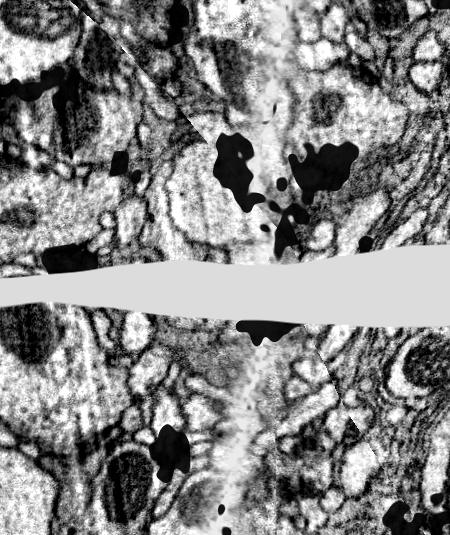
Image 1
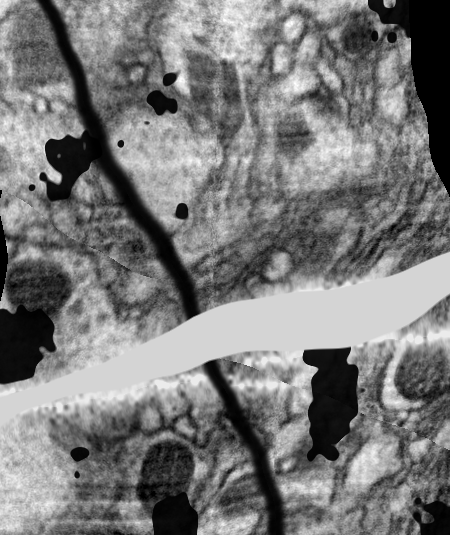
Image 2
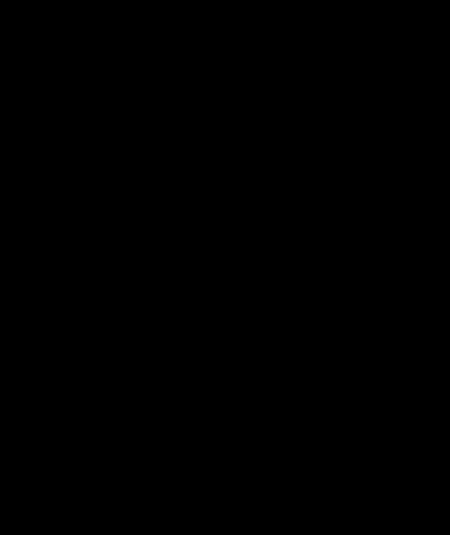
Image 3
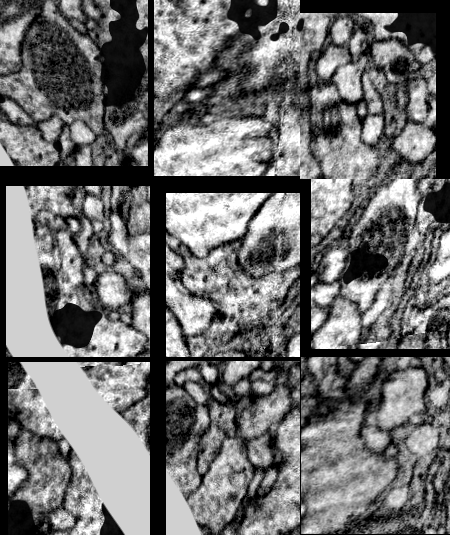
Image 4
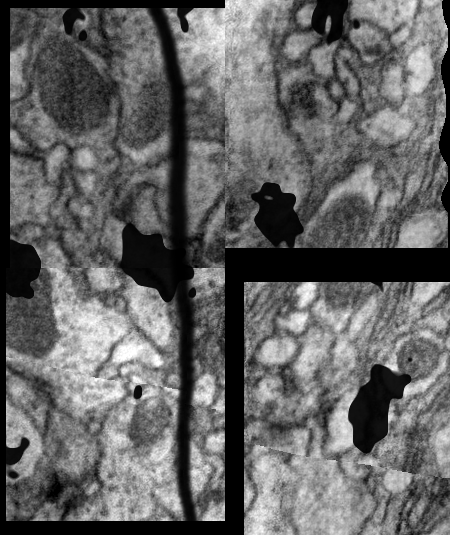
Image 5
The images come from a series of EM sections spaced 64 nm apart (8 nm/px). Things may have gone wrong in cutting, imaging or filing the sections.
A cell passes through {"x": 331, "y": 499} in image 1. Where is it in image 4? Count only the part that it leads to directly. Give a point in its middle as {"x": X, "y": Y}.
{"x": 376, "y": 440}

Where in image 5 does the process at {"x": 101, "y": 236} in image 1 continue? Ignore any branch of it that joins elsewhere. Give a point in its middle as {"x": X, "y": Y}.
{"x": 82, "y": 209}

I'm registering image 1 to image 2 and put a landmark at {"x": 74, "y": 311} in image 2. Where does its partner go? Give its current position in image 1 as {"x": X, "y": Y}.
{"x": 66, "y": 358}

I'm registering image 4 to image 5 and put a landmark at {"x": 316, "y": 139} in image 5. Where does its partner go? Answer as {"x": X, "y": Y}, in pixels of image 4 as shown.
{"x": 338, "y": 161}

